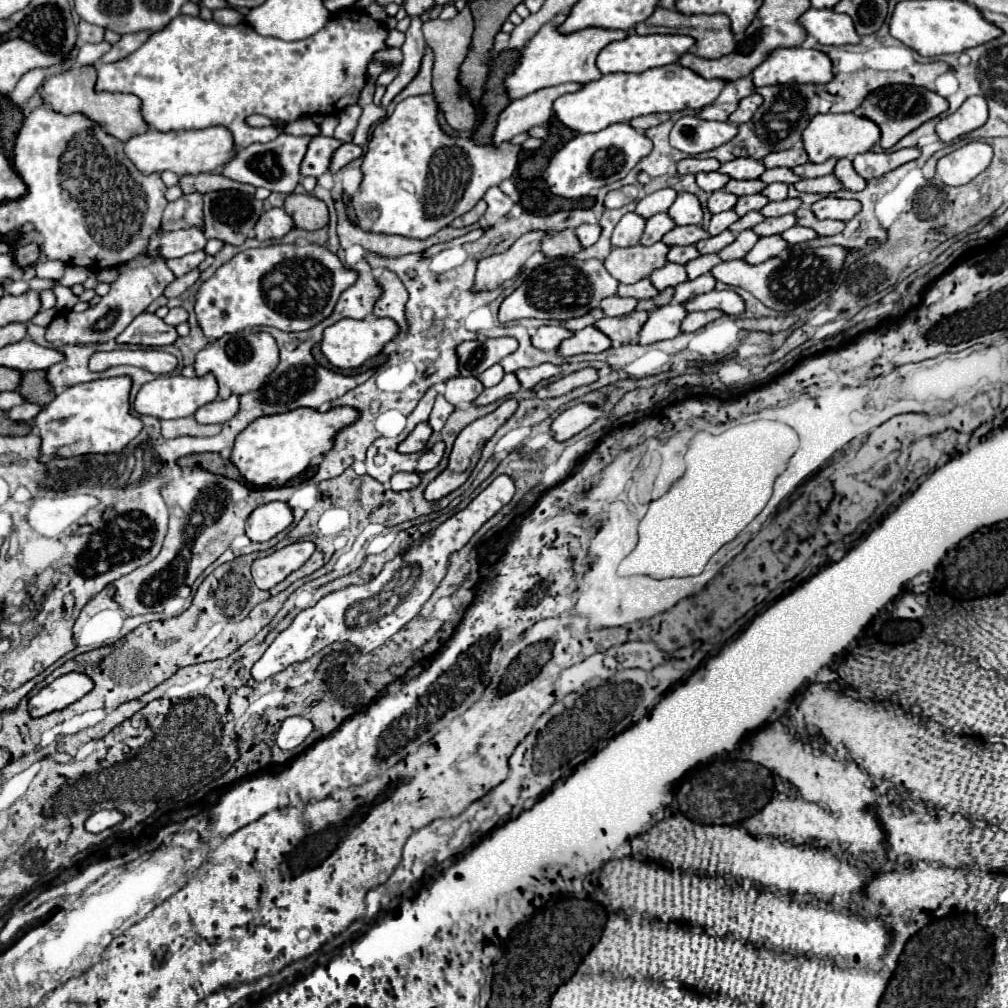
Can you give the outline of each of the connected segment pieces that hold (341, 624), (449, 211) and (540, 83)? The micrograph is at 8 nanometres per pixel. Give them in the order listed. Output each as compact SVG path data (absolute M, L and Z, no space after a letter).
M498 475L466 509L458 511L438 529L434 529L430 539L388 561L378 577L368 583L350 585L348 589L330 593L322 597L314 607L300 611L294 617L292 625L284 629L270 643L264 655L252 665L252 677L256 681L264 681L276 673L282 673L288 665L310 659L320 649L336 641L352 643L360 653L370 653L372 649L386 643L394 633L398 633L408 621L412 621L420 613L422 605L444 579L450 555L460 551L470 541L470 537L512 499L512 495L514 481L508 475Z
M432 93L408 97L400 101L394 113L384 119L372 133L368 143L368 153L362 161L362 183L352 197L352 207L356 213L356 223L364 231L388 233L388 235L404 235L412 239L426 239L434 235L438 229L450 225L456 217L468 213L484 193L500 185L504 179L512 177L518 165L522 145L514 145L510 141L502 145L476 145L474 139L450 137L442 131L436 119L436 97Z
M568 13L556 15L522 49L522 59L520 59L516 71L512 75L508 75L504 81L510 99L520 99L542 87L552 87L552 85L560 85L560 83L568 83L568 81L576 81L582 85L586 85L590 81L598 81L602 77L602 73L594 63L596 63L600 49L604 49L604 45L608 45L612 41L620 41L620 39L628 37L628 31L622 31L622 29L596 29L596 27L580 29L574 33L560 33L558 27L566 21L566 17L568 17Z

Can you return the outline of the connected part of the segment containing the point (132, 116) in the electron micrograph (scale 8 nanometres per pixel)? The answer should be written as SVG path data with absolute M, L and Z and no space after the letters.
M84 65L84 67L76 67L76 69L68 69L64 73L58 73L56 77L50 77L48 81L44 81L42 85L42 97L44 103L48 103L52 109L56 109L58 113L70 115L70 113L84 113L88 117L92 117L96 123L100 123L110 135L118 137L120 141L128 141L136 135L146 133L150 127L142 117L142 101L136 95L130 93L108 93L108 91L94 91L94 83L96 83L96 67L94 65Z

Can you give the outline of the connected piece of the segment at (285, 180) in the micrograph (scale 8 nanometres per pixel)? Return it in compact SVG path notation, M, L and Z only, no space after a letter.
M280 135L270 143L252 143L246 149L240 149L236 157L220 169L224 177L230 177L240 183L250 183L254 187L266 187L270 191L278 191L284 195L290 195L296 185L300 183L300 165L306 155L306 147L310 143L310 137L294 137L294 135Z

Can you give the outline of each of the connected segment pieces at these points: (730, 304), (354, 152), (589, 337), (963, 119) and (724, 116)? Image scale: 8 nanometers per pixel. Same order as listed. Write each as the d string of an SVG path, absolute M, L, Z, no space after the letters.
M712 291L712 293L704 293L688 303L684 303L684 307L688 311L706 311L706 309L720 309L728 315L742 315L746 311L746 305L744 305L744 299L734 293L734 291Z
M344 143L332 157L332 165L330 165L330 173L340 171L344 165L348 165L350 161L362 157L362 147L354 145L354 143Z
M590 325L590 327L576 331L570 339L562 341L558 353L564 357L578 355L578 353L600 353L600 351L606 351L610 347L610 343L612 341L608 335L604 335L600 329Z
M968 97L958 111L940 119L936 125L936 133L944 143L952 143L960 135L966 135L978 127L982 127L988 119L988 107L984 97Z
M726 103L726 105L708 105L700 111L702 119L708 121L728 121L728 115L736 109L734 103Z

